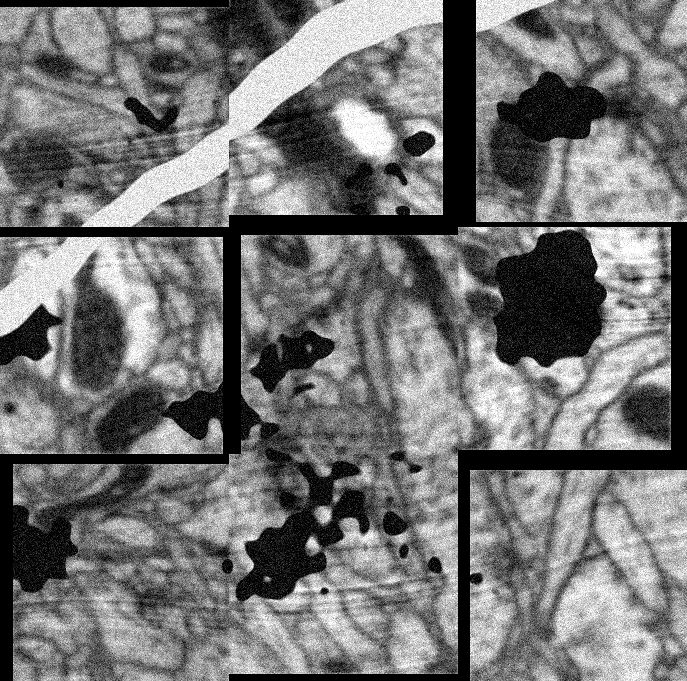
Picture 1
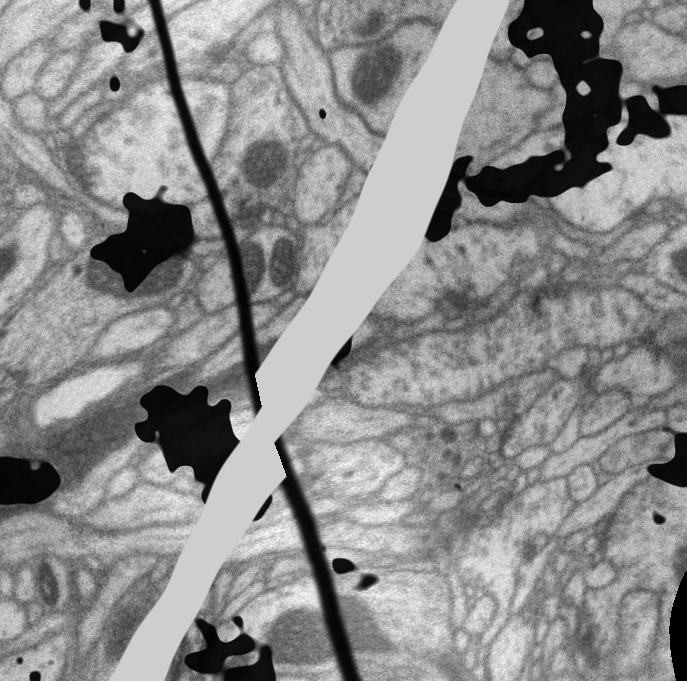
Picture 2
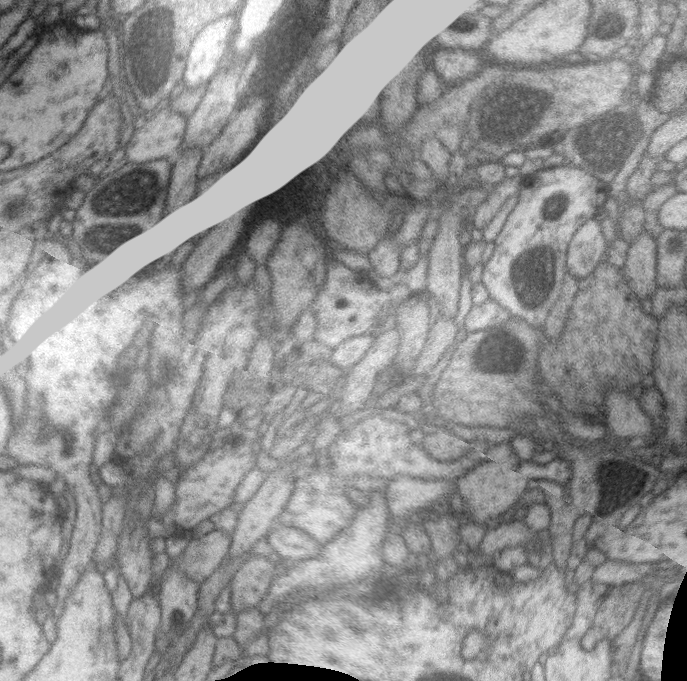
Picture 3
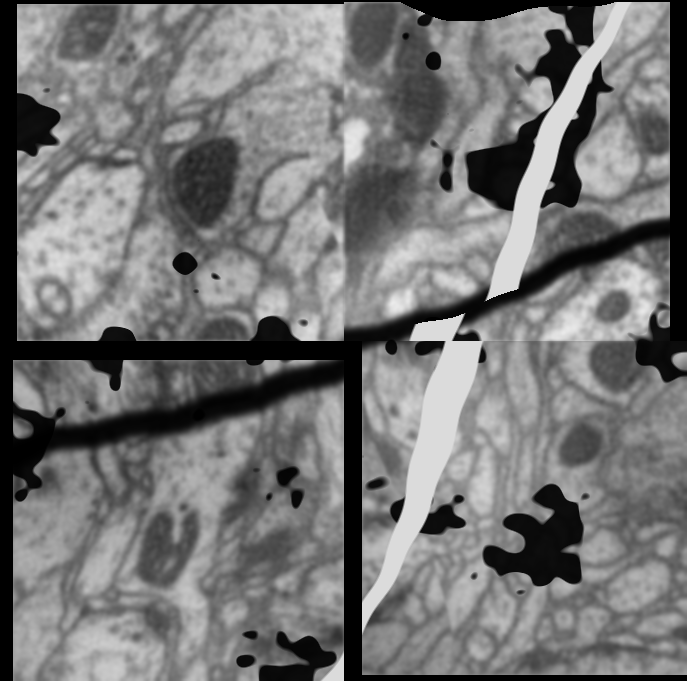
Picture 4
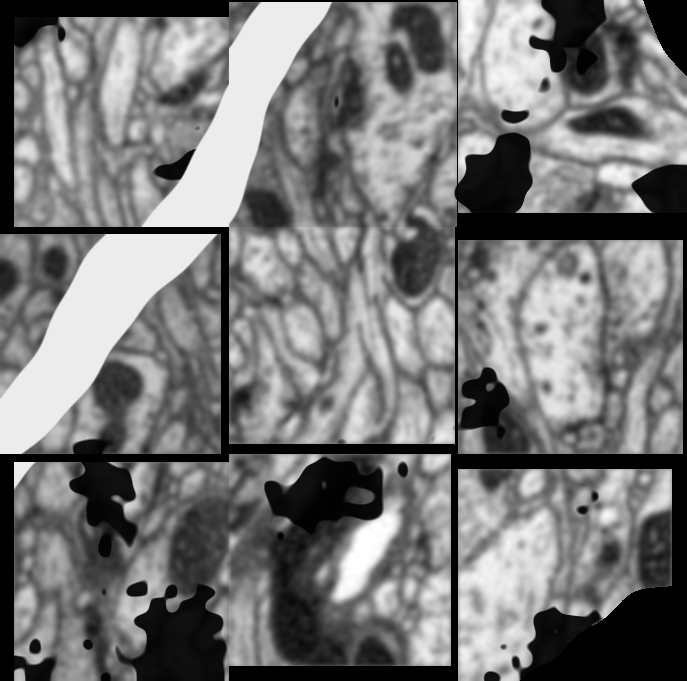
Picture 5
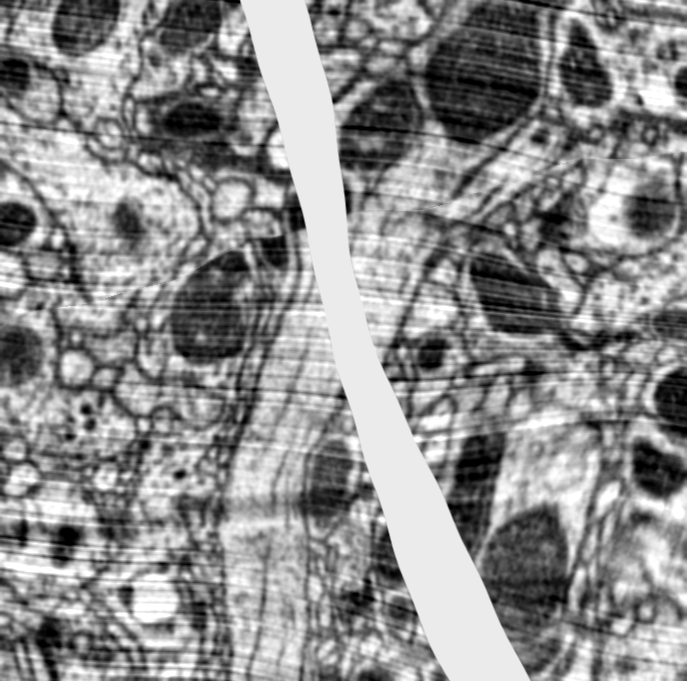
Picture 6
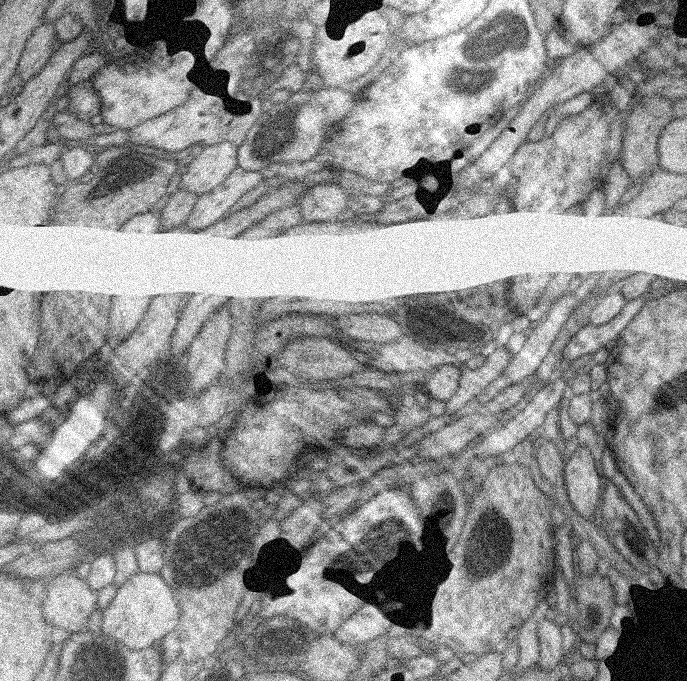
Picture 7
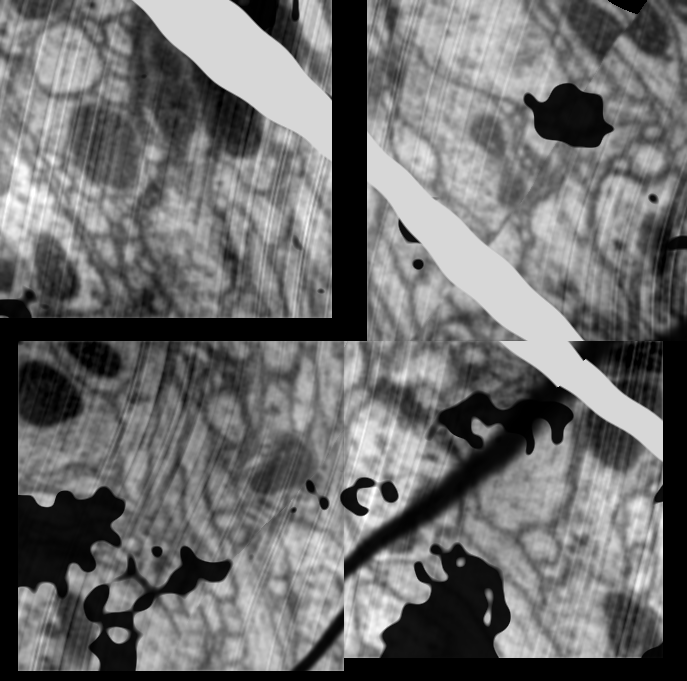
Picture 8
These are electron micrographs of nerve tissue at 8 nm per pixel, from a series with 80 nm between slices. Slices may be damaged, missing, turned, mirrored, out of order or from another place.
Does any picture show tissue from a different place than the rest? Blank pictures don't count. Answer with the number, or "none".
6

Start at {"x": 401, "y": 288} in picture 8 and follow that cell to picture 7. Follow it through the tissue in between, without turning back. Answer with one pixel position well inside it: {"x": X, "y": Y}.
{"x": 212, "y": 204}

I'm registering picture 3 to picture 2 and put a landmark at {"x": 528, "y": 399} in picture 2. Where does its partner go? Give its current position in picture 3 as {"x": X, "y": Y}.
{"x": 197, "y": 462}

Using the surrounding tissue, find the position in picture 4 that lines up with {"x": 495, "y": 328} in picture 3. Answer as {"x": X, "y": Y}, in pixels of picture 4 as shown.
{"x": 577, "y": 417}

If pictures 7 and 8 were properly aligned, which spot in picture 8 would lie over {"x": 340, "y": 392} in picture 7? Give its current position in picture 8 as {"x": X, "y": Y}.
{"x": 220, "y": 312}

